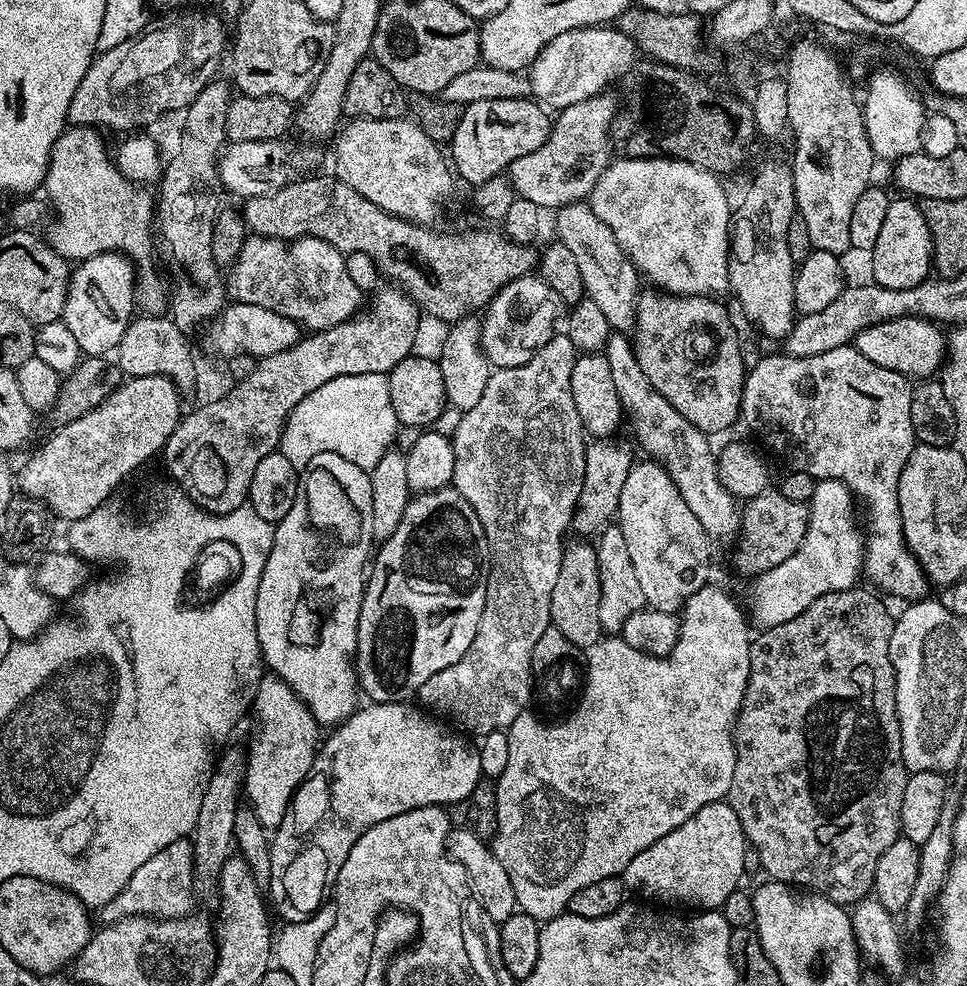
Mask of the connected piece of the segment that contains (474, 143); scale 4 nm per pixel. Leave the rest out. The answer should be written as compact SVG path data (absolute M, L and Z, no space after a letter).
M532 98L483 100L467 105L450 141L450 160L458 176L460 171L466 183L479 186L501 175L509 164L522 158L522 154L538 150L550 131L550 116L539 107L543 108Z

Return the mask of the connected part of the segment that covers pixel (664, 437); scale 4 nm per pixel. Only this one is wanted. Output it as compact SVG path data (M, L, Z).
M613 331L602 355L606 358L606 362L610 362L610 374L614 374L614 390L620 399L621 409L628 411L629 408L632 411L632 424L636 427L637 442L649 452L647 455L653 461L668 472L681 492L681 497L685 499L686 505L690 506L690 510L702 524L702 529L709 538L728 536L731 532L732 535L739 533L742 512L738 507L737 498L732 496L720 481L717 468L718 456L715 451L712 453L712 444L708 441L711 439L705 433L698 431L689 420L682 418L682 414L678 414L678 410L674 410L674 406L670 406L670 402L666 402L666 398L662 398L662 394L654 390L654 386L650 386L650 378L646 378L646 374L642 374L642 368L638 366L633 341L625 333Z

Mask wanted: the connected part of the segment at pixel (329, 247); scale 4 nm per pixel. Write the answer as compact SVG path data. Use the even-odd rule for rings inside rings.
M252 234L245 239L239 258L226 276L227 299L274 310L312 332L324 331L361 311L362 292L345 260L332 244L313 236L280 240Z

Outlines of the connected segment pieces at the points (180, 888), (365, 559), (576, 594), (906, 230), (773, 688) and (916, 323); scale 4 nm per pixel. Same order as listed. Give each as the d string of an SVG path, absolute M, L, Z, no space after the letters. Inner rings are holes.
M177 838L174 842L161 846L150 862L140 866L134 872L134 878L110 902L99 909L100 924L107 926L127 916L187 916L192 908L193 841L188 838Z
M333 452L314 454L310 462L302 469L298 476L298 487L294 506L290 506L290 514L282 518L275 525L273 534L273 548L266 558L266 566L262 570L262 578L258 582L258 594L256 595L256 629L258 630L258 642L263 663L269 664L271 671L284 680L300 695L304 705L312 711L317 725L332 724L339 726L356 711L358 707L358 681L356 679L356 643L358 642L358 626L360 625L360 603L364 600L364 586L366 583L366 569L370 564L370 557L374 552L372 527L370 518L374 518L374 498L372 497L372 477L365 469L359 468L352 460L342 458Z
M588 542L569 543L564 550L562 566L558 570L558 582L554 582L554 594L550 598L551 627L562 630L570 638L573 649L587 650L602 639L598 622L598 602L602 602L602 582L598 570L595 547Z
M893 199L886 210L885 224L872 247L872 276L875 283L895 292L910 290L929 279L934 268L932 235L924 217L924 209L915 199ZM929 271L929 272L928 272Z
M853 586L841 592L822 594L822 598L810 602L810 606L802 610L802 614L790 618L790 622L782 622L773 628L764 628L761 636L751 641L750 678L744 701L736 713L734 729L734 782L730 782L730 790L726 797L726 803L732 807L734 814L738 814L738 822L742 822L744 839L748 841L751 851L756 851L761 866L772 875L769 877L773 881L799 886L809 893L824 896L841 906L855 906L872 892L874 870L878 870L878 858L886 854L886 849L892 843L901 839L902 794L906 791L906 782L910 775L902 758L902 734L896 713L896 671L888 657L894 612L879 600L881 597L875 591L860 587Z
M909 314L862 330L856 336L854 346L866 358L870 358L874 366L886 366L886 370L900 372L909 378L932 378L946 360L946 336L939 330L933 321Z

